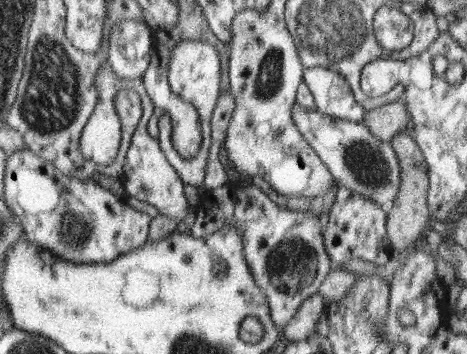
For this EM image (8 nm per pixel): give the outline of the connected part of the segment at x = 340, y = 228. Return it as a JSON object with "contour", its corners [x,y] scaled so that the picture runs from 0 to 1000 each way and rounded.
{"contour":[[[726,525],[692,664],[696,706],[707,732],[719,740],[717,751],[730,751],[722,743],[741,743],[754,729],[792,737],[803,751],[827,749],[842,712],[827,647],[827,621],[829,605],[805,571],[737,525]]]}

